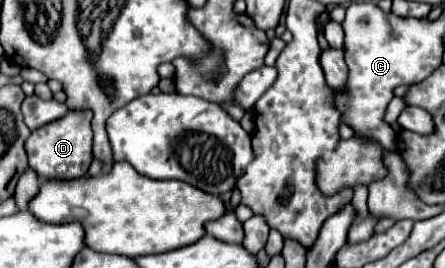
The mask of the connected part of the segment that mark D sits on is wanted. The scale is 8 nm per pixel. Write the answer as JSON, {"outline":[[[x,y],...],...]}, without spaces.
{"outline":[[[70,111],[60,121],[44,125],[26,139],[28,165],[38,173],[40,179],[78,179],[92,163],[92,131],[90,131],[90,111]]]}

